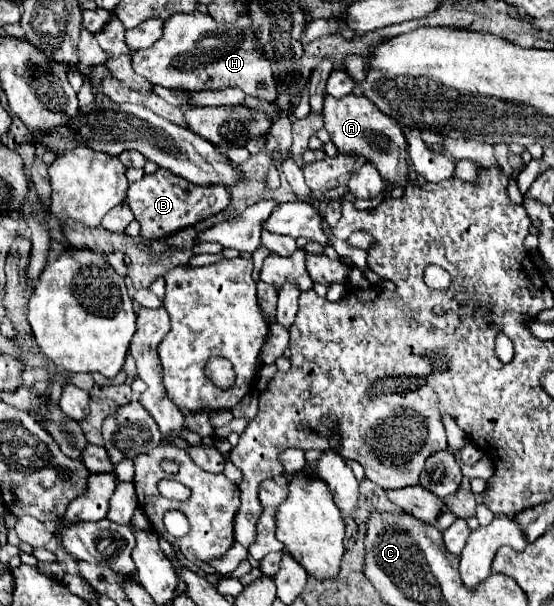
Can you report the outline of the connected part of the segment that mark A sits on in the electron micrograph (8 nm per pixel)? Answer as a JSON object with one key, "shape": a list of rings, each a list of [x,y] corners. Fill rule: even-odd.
{"shape":[[[349,95],[343,99],[333,99],[325,97],[325,107],[323,107],[323,119],[325,119],[325,129],[331,135],[331,141],[343,155],[357,155],[363,157],[367,163],[375,165],[377,171],[381,173],[383,181],[387,185],[399,185],[407,187],[409,183],[409,153],[407,153],[407,141],[391,117],[381,113],[367,97],[361,95]]]}

